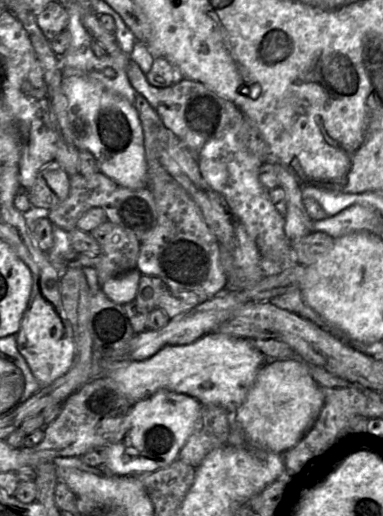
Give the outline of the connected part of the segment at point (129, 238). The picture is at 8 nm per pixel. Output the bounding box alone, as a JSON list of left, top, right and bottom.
[90,220,140,285]

